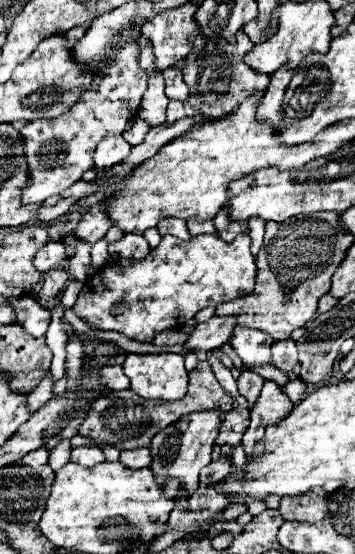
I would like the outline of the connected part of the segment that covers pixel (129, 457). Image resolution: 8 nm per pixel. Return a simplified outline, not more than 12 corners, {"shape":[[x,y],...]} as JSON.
{"shape":[[149,448],[123,450],[119,462],[127,468],[147,468]]}

